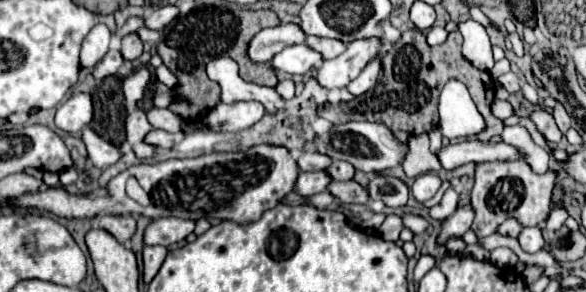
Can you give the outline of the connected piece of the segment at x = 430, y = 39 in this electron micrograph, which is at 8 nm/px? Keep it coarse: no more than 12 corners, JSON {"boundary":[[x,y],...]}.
{"boundary":[[445,28],[427,30],[427,44],[437,46],[447,38]]}

